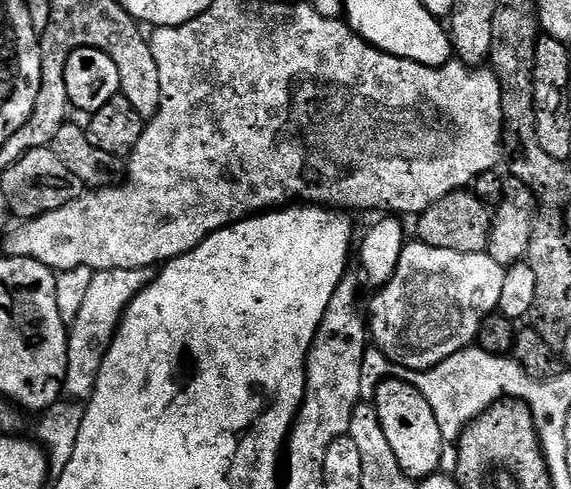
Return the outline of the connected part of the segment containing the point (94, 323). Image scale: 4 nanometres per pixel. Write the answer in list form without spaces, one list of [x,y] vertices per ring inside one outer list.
[[[87,266],[56,273],[55,296],[61,320],[70,324],[67,336],[67,380],[65,394],[71,400],[87,400],[95,390],[101,364],[111,347],[127,306],[151,283],[153,274],[145,270],[93,271]]]

